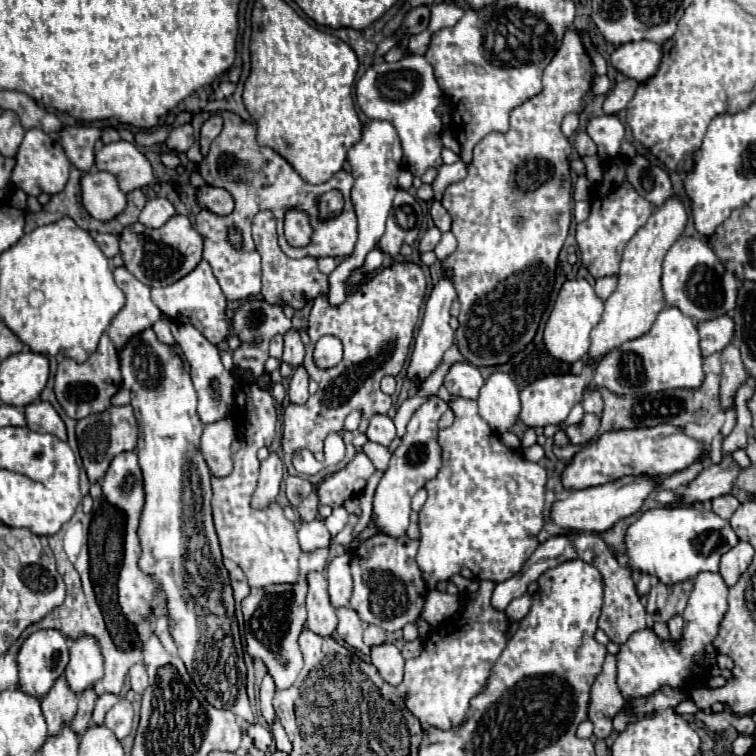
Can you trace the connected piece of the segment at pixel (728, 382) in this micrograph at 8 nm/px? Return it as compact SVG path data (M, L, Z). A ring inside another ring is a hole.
M729 342L725 346L725 350L721 352L721 360L723 360L723 374L721 374L721 404L723 410L727 410L733 404L733 394L737 392L737 388L747 380L747 372L745 366L741 362L739 356L739 348Z

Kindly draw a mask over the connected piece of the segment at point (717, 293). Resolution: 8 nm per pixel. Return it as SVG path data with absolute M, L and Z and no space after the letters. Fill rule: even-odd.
M681 236L671 246L663 262L661 284L665 302L669 306L677 306L685 316L693 320L711 320L735 308L737 278L723 268L723 264L707 246L707 242L693 236Z

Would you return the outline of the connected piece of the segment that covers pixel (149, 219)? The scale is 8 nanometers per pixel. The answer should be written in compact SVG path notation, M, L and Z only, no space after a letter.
M155 196L155 198L147 200L145 208L139 214L139 222L145 224L147 228L161 228L173 214L175 214L173 204L167 198Z

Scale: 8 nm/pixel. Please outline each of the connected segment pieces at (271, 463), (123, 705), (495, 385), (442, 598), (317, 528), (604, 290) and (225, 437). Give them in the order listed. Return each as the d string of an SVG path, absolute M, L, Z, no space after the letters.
M271 452L269 458L261 462L261 476L259 476L259 486L253 496L253 506L255 508L265 508L269 502L277 498L279 484L283 478L283 460L277 452Z
M121 698L105 716L105 726L111 728L117 740L123 740L131 732L133 724L133 706L127 698Z
M493 372L479 392L479 414L497 432L507 432L519 418L519 388L505 372Z
M431 590L425 598L425 608L421 616L431 624L431 626L441 626L461 610L461 598L451 596L447 592Z
M313 520L313 522L301 522L299 524L299 544L303 552L311 552L323 546L329 546L333 536L329 534L327 526L323 520Z
M615 276L599 278L599 280L595 282L595 294L599 294L599 298L605 302L605 300L613 294L615 286L617 286L617 278L615 278Z
M227 416L219 422L207 424L201 434L201 454L215 476L231 474L233 460L231 460L231 442L235 440L233 420Z

